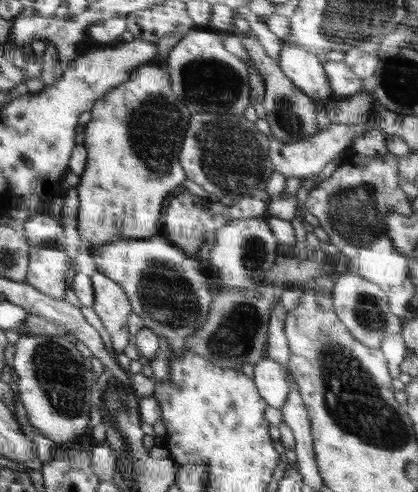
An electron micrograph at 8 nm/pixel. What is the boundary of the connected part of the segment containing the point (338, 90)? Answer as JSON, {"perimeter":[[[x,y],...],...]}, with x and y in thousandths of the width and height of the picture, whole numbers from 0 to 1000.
{"perimeter":[[[780,124],[775,146],[785,159],[797,201],[830,199],[878,181],[868,161],[842,148],[821,126]]]}

